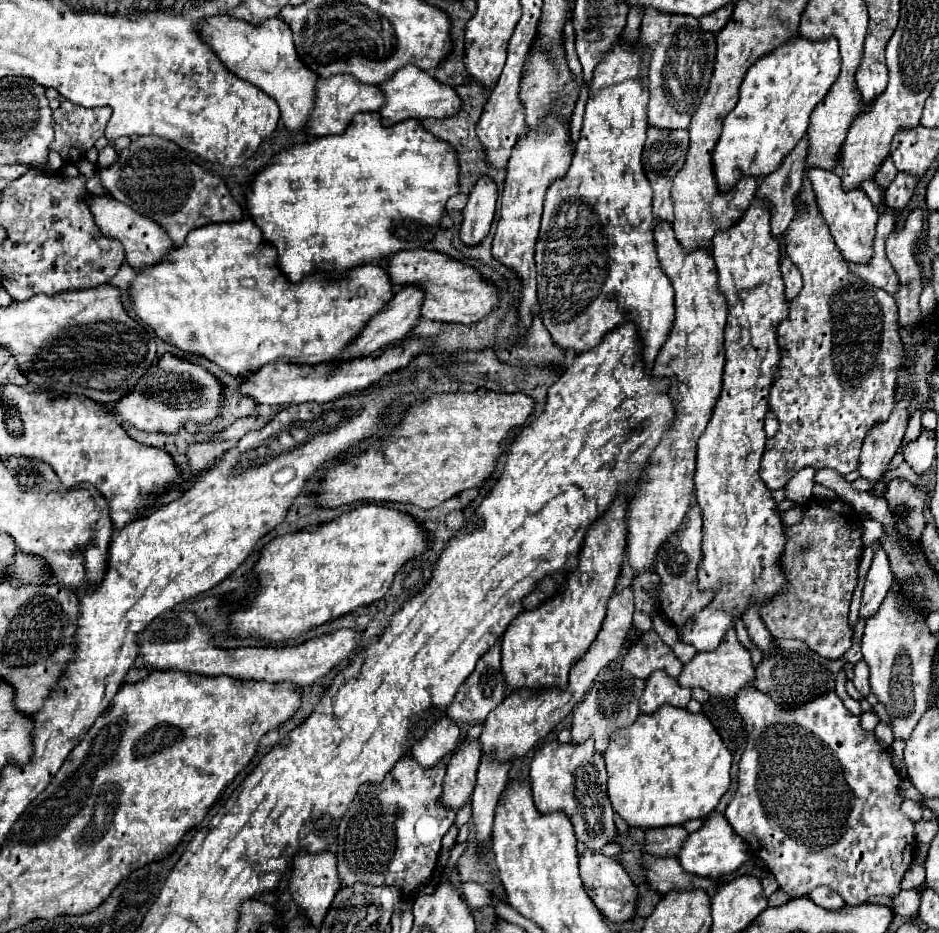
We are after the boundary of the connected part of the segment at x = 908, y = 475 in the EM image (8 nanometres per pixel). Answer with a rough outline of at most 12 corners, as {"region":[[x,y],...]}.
{"region":[[903,462],[887,472],[880,481],[889,483],[894,478],[919,485],[921,476]]}

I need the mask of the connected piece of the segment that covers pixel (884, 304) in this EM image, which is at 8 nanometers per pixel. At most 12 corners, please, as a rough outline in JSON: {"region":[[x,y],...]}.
{"region":[[808,174],[786,230],[770,490],[858,470],[894,408],[898,306],[848,270]]}

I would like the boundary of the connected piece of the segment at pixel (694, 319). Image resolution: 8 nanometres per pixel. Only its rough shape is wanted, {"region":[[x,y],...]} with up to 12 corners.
{"region":[[654,228],[676,320],[654,376],[674,420],[630,502],[634,602],[658,614],[658,548],[694,502],[722,392],[728,304],[714,260]]}

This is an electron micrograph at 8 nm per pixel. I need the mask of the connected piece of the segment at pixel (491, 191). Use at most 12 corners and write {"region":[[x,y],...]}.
{"region":[[480,178],[462,210],[460,240],[478,246],[496,212],[496,184]]}

